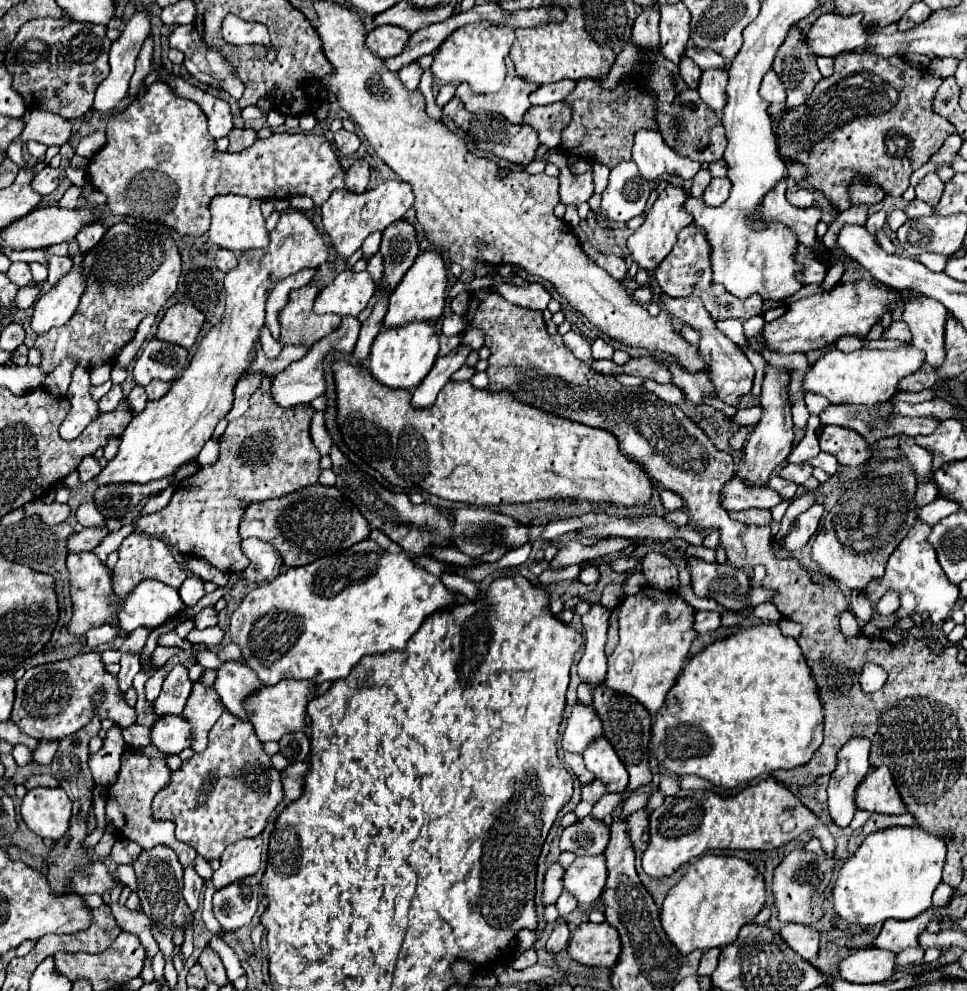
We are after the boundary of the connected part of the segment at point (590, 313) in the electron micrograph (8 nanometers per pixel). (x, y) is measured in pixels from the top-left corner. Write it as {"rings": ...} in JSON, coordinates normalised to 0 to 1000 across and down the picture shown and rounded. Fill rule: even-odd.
{"rings":[[[325,2],[327,14],[329,14],[329,28],[333,40],[333,50],[339,63],[343,65],[345,73],[333,79],[333,85],[339,93],[343,93],[350,99],[350,105],[354,111],[358,111],[366,123],[376,133],[383,147],[389,151],[389,155],[414,178],[414,182],[420,182],[426,186],[428,192],[428,208],[430,208],[430,220],[432,226],[438,232],[438,240],[455,254],[463,256],[465,264],[476,266],[480,272],[488,270],[488,264],[492,260],[505,262],[505,266],[538,266],[546,276],[560,279],[563,283],[569,283],[575,287],[575,293],[587,303],[589,309],[594,309],[598,315],[608,319],[608,323],[618,329],[625,337],[633,339],[635,343],[641,343],[649,349],[670,351],[672,355],[687,355],[693,359],[699,359],[705,371],[711,375],[724,375],[728,373],[728,363],[724,363],[724,357],[720,349],[707,345],[703,337],[697,333],[695,323],[691,315],[683,315],[678,321],[670,317],[662,307],[658,307],[649,297],[643,285],[633,281],[629,274],[625,274],[614,262],[610,262],[600,248],[600,242],[594,238],[592,230],[573,218],[573,208],[579,204],[577,200],[577,180],[569,180],[565,176],[544,176],[544,174],[527,174],[521,182],[515,182],[513,178],[513,165],[505,159],[494,159],[486,155],[480,147],[480,143],[467,135],[459,125],[449,123],[441,115],[441,103],[438,97],[430,93],[418,91],[416,83],[407,73],[397,69],[395,59],[389,59],[383,50],[376,46],[376,26],[372,16],[366,10],[360,10],[358,6],[345,4],[345,2]],[[492,244],[503,244],[505,248],[501,252],[492,252]]]}

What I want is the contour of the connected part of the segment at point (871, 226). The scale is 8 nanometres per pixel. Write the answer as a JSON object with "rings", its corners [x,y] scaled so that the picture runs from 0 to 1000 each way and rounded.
{"rings":[[[914,212],[906,214],[899,218],[895,230],[901,238],[906,242],[908,233],[913,231],[914,226],[917,224],[917,215]]]}

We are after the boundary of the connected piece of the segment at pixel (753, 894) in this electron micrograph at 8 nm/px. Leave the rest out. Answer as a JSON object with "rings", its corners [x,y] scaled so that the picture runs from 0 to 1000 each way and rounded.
{"rings":[[[724,864],[699,894],[687,906],[683,930],[693,951],[703,963],[716,959],[745,957],[763,945],[765,936],[774,932],[790,914],[790,888],[780,874],[761,864]]]}

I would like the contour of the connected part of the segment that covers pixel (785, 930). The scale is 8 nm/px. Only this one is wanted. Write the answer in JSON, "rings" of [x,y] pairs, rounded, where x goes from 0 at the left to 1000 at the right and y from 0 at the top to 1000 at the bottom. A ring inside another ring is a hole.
{"rings":[[[813,932],[805,938],[807,947],[831,969],[842,971],[846,963],[846,940],[840,934],[827,934],[827,932]]]}

